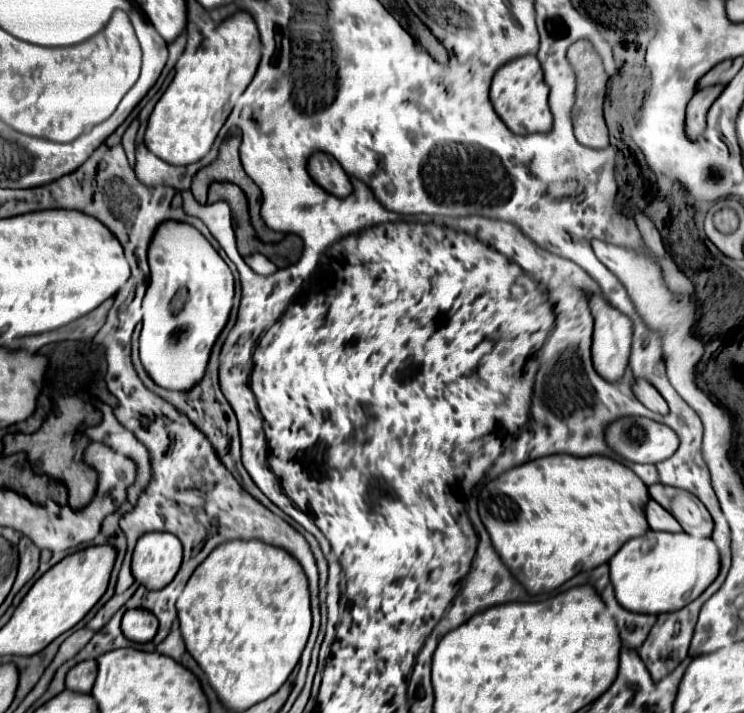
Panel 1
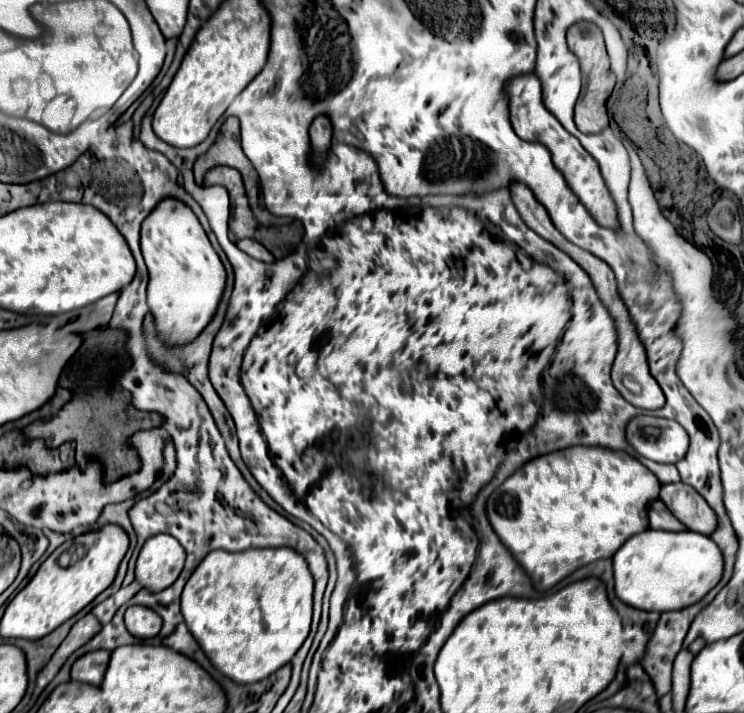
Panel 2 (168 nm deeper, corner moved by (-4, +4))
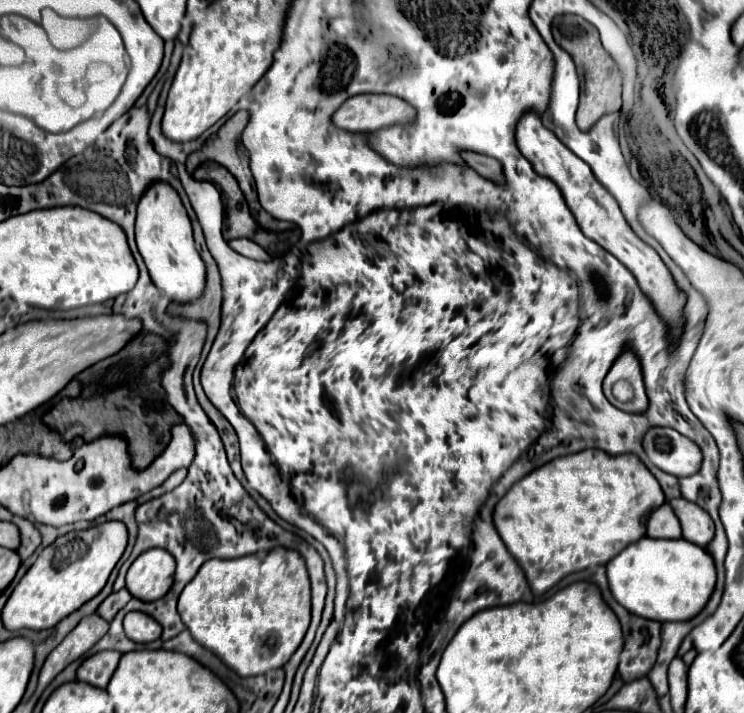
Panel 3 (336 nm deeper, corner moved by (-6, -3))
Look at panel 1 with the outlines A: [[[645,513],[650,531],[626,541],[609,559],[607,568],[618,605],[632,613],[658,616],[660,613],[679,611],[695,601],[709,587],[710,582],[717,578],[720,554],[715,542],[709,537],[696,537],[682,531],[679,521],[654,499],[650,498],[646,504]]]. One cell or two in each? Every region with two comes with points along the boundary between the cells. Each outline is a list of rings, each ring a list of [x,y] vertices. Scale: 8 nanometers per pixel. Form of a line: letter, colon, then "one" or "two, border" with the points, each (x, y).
A: two, border (650, 530), (666, 531), (681, 531)

